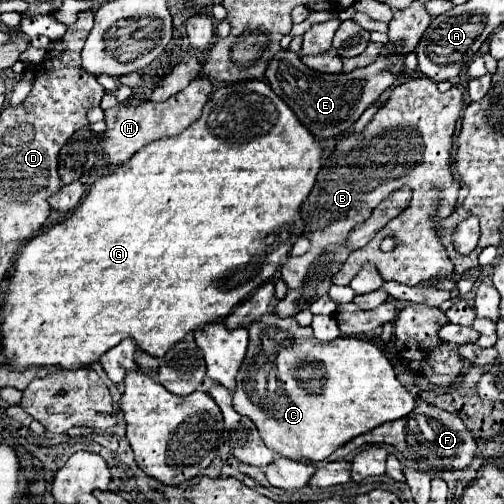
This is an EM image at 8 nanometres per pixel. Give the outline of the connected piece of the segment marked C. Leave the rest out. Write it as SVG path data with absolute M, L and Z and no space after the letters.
M257 320L249 326L249 350L237 374L237 388L233 392L235 410L247 414L255 422L267 448L289 460L321 462L355 436L413 412L415 398L397 380L391 362L373 342L351 336L341 336L333 342L287 338L287 322L279 322L279 328L281 330L277 330L275 320Z

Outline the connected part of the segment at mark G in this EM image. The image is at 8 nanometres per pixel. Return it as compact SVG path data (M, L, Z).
M239 80L233 84L221 86L209 96L209 102L203 106L201 118L195 120L187 130L183 130L177 136L167 136L163 140L151 142L149 146L141 148L113 174L107 174L99 178L97 182L93 182L89 188L89 194L75 208L69 220L31 238L23 246L15 262L15 274L5 292L5 300L3 300L5 312L1 314L1 320L3 320L1 330L3 330L3 346L5 346L7 362L13 364L15 368L57 366L57 364L61 368L81 368L81 366L89 366L91 362L97 362L101 354L105 354L109 348L117 346L123 338L129 338L129 336L147 354L163 356L175 342L183 340L187 332L193 332L195 328L209 322L225 320L239 302L243 302L253 290L265 284L285 264L293 244L305 232L301 206L317 182L317 174L323 162L323 152L325 150L321 148L319 138L313 136L309 128L297 120L293 110L271 90L267 82Z

